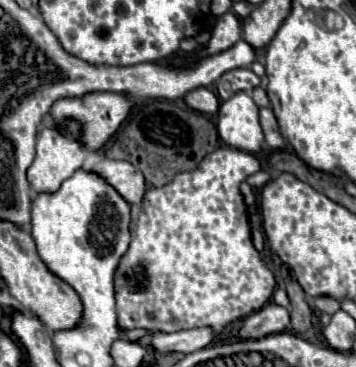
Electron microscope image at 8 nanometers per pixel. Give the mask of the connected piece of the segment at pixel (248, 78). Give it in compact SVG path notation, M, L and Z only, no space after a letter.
M233 69L233 71L227 71L225 75L221 75L219 79L219 97L225 101L229 97L233 97L237 91L245 91L245 93L251 93L255 87L259 87L259 77L251 71L251 69Z

